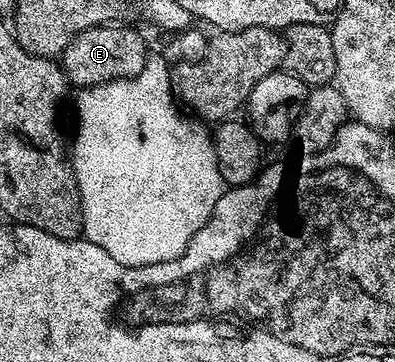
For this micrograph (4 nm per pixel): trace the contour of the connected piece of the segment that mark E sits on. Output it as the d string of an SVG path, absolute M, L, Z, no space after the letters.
M112 23L89 27L76 34L74 39L63 48L61 68L72 86L100 85L106 81L136 77L142 71L149 56L147 45L137 30L123 24Z

